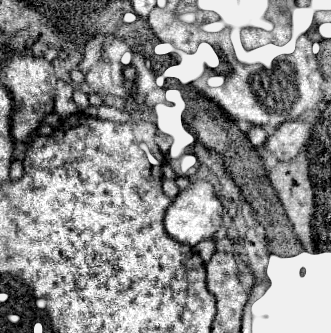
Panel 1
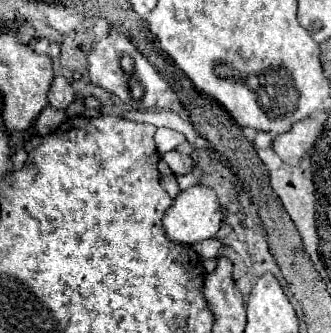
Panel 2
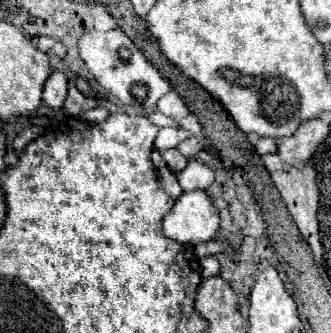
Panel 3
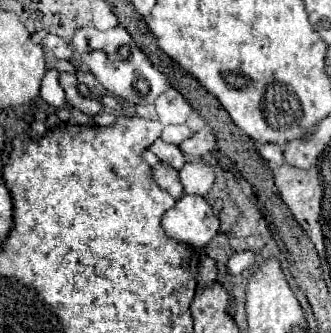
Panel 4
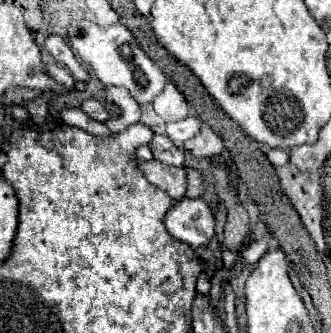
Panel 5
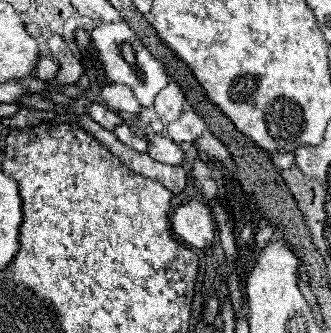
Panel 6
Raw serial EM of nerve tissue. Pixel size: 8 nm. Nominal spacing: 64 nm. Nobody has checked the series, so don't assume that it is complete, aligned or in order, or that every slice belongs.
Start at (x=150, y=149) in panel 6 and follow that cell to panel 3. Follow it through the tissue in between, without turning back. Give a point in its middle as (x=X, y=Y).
(x=177, y=162)

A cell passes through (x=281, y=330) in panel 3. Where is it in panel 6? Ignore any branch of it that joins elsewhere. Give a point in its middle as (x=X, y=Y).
(x=284, y=332)

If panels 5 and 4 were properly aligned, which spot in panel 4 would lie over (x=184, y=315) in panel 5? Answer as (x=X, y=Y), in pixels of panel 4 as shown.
(x=184, y=315)

